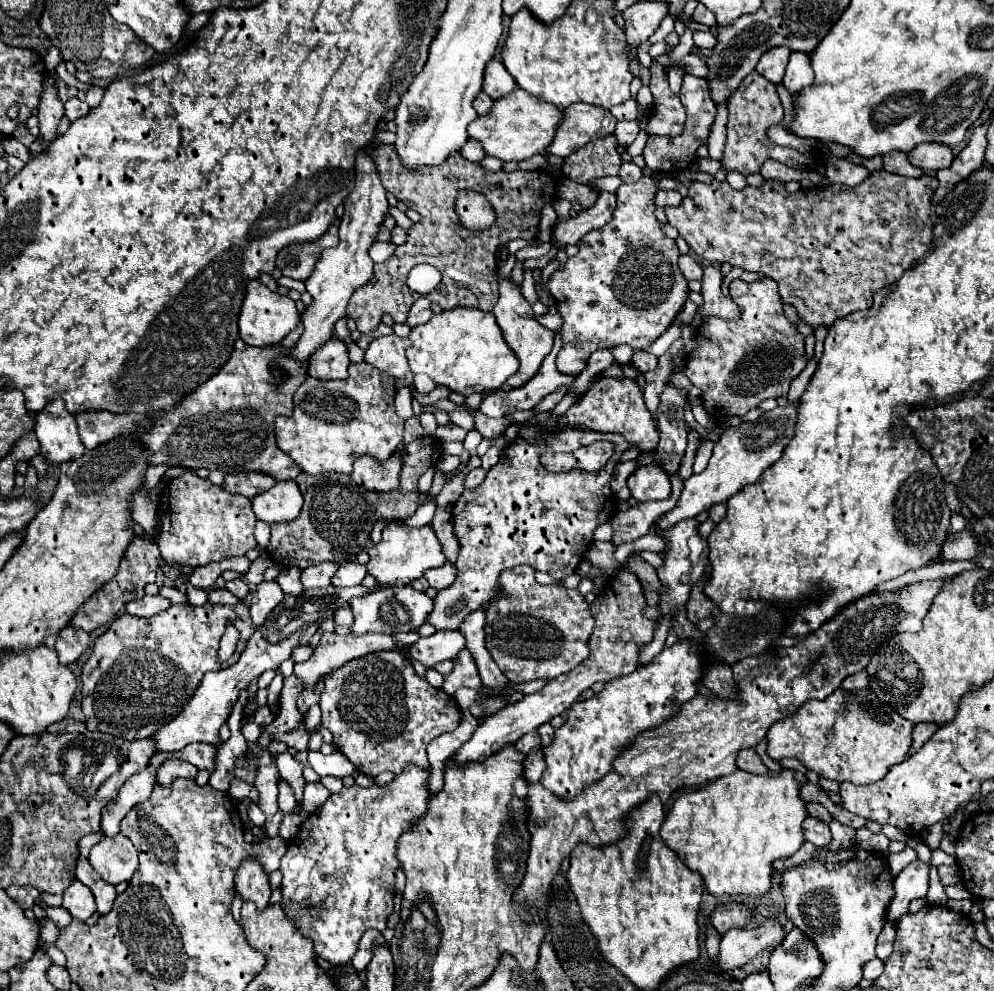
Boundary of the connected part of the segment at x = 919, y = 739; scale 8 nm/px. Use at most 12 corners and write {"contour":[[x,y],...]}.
{"contour":[[919,723],[913,731],[913,753],[925,745],[939,723]]}

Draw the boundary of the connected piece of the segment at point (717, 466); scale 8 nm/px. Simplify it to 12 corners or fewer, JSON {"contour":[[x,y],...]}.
{"contour":[[797,407],[767,411],[765,441],[725,429],[707,469],[685,479],[665,531],[755,483],[793,437]]}

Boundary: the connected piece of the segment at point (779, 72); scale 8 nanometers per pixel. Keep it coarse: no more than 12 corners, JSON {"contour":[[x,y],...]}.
{"contour":[[773,47],[761,55],[755,71],[777,85],[791,49]]}

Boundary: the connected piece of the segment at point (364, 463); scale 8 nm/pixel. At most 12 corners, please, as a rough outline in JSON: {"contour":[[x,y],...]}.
{"contour":[[401,455],[383,467],[357,459],[351,479],[367,491],[399,487]]}

